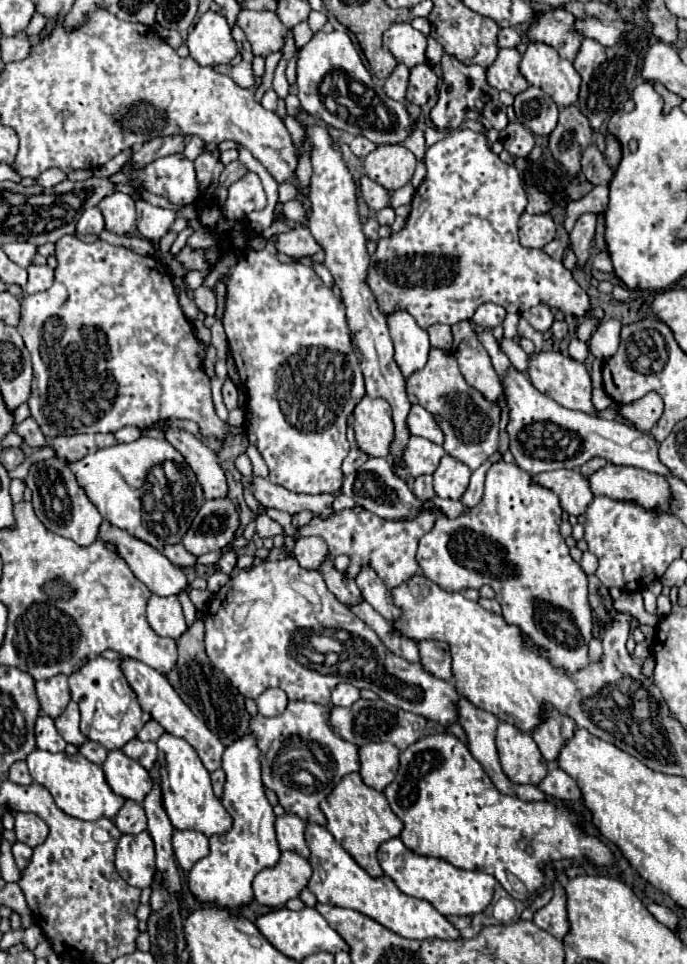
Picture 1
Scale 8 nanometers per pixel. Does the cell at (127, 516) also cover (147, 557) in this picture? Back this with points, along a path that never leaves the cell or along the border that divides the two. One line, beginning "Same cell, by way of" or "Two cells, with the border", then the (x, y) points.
Two cells, with the border (104, 520), (108, 521), (113, 527), (124, 529), (131, 537), (136, 537), (139, 541), (144, 541), (147, 545), (152, 545), (157, 551), (163, 552)

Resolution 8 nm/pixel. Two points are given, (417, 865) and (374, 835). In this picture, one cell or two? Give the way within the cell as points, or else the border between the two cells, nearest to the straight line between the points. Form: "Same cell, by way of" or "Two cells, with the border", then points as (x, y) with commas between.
Two cells, with the border (384, 874), (377, 859), (377, 851), (379, 850), (379, 847), (383, 843), (389, 841), (389, 839), (394, 839), (395, 837), (400, 836)

